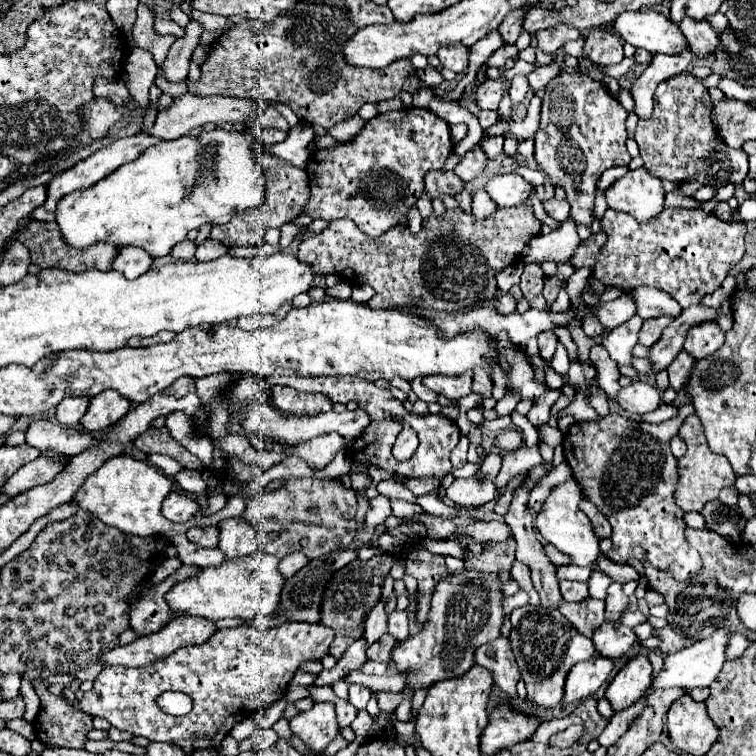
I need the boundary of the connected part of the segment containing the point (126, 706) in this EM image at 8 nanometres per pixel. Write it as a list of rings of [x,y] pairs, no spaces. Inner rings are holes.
[[[283,623],[283,625],[273,627],[273,629],[267,629],[267,631],[259,631],[259,629],[251,627],[251,625],[239,625],[239,627],[233,627],[233,629],[217,629],[217,631],[213,633],[213,637],[209,637],[203,645],[199,645],[199,647],[183,647],[183,649],[171,653],[169,657],[157,659],[157,661],[151,663],[151,665],[145,665],[145,667],[107,667],[107,669],[103,669],[103,671],[99,673],[99,677],[93,681],[93,689],[91,689],[89,693],[85,693],[83,699],[81,699],[79,703],[71,703],[69,699],[67,699],[67,703],[79,707],[81,711],[85,711],[85,713],[89,713],[89,715],[93,715],[93,717],[103,717],[103,719],[107,719],[113,727],[117,727],[117,729],[121,729],[121,731],[129,731],[129,733],[133,733],[133,735],[147,737],[149,741],[163,741],[163,743],[177,745],[177,747],[181,747],[187,755],[191,755],[193,751],[199,751],[199,749],[219,749],[219,747],[221,747],[221,741],[229,735],[229,731],[231,731],[241,719],[253,717],[253,715],[257,715],[255,711],[263,711],[263,709],[271,707],[275,701],[283,699],[283,697],[285,697],[285,691],[287,691],[287,685],[289,685],[289,681],[293,679],[293,675],[295,675],[295,671],[299,669],[299,665],[305,663],[305,661],[309,661],[309,659],[321,659],[323,655],[327,655],[327,649],[329,649],[329,643],[333,641],[333,637],[335,637],[335,635],[333,635],[333,629],[327,629],[325,625],[319,625],[319,623]],[[165,691],[181,691],[181,693],[187,693],[187,695],[193,699],[193,711],[191,711],[189,715],[183,715],[183,717],[171,717],[171,715],[163,713],[163,711],[159,709],[159,705],[157,705],[157,697],[163,695]]]

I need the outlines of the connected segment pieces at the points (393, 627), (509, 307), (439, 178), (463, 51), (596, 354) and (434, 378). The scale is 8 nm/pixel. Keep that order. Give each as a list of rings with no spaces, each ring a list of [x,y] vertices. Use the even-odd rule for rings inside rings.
[[[393,611],[389,615],[389,633],[397,639],[397,641],[405,641],[409,635],[409,619],[407,619],[407,611]]]
[[[503,293],[497,301],[495,301],[495,309],[499,309],[499,313],[511,313],[515,311],[515,299],[511,293]]]
[[[429,171],[425,177],[425,189],[431,195],[431,199],[439,197],[449,205],[447,199],[451,199],[453,193],[463,189],[463,181],[457,179],[454,171]]]
[[[447,45],[437,53],[443,67],[453,69],[455,73],[463,73],[469,63],[469,47],[465,45]]]
[[[593,345],[591,347],[591,363],[597,369],[597,377],[595,377],[595,385],[607,393],[609,399],[615,399],[615,393],[621,389],[619,381],[619,371],[615,367],[615,361],[611,361],[611,357],[607,357],[607,351],[601,345]]]
[[[465,371],[465,375],[459,375],[459,377],[431,375],[431,377],[423,377],[423,385],[433,389],[439,395],[445,395],[447,399],[457,401],[471,393],[471,379],[473,379],[473,371]]]

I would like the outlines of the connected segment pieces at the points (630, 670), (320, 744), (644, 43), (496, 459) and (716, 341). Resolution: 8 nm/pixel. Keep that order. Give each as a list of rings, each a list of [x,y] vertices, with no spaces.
[[[639,655],[635,659],[631,659],[611,681],[611,685],[607,687],[605,699],[611,703],[613,711],[619,713],[623,709],[627,709],[629,705],[637,703],[639,699],[643,699],[651,687],[651,663],[645,655]]]
[[[315,703],[309,711],[297,713],[289,727],[295,737],[299,737],[311,751],[323,751],[339,733],[337,719],[335,719],[335,705],[333,703]]]
[[[653,9],[621,13],[613,25],[613,33],[623,37],[629,45],[647,49],[653,55],[677,55],[689,47],[689,41],[679,27]]]
[[[491,451],[485,457],[485,463],[481,465],[481,469],[473,477],[469,477],[469,479],[455,479],[445,489],[445,495],[455,505],[465,505],[465,507],[489,503],[495,497],[493,479],[497,477],[499,469],[501,469],[501,455]]]
[[[705,321],[705,323],[693,325],[687,331],[685,349],[687,353],[691,353],[691,357],[703,359],[715,353],[723,345],[723,341],[725,341],[725,333],[721,331],[721,327],[715,321]]]

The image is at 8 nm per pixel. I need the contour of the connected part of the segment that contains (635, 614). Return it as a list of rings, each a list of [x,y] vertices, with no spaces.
[[[627,605],[625,611],[621,613],[621,623],[627,627],[635,627],[639,623],[645,623],[645,615],[641,611],[633,611],[631,605]]]

